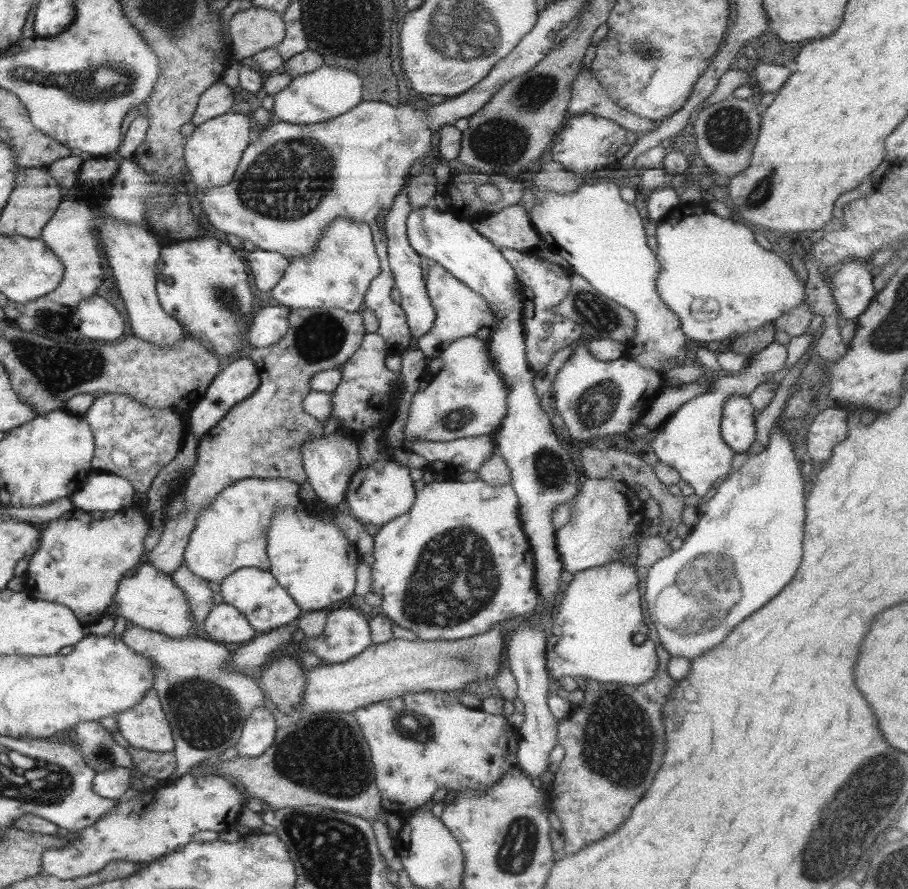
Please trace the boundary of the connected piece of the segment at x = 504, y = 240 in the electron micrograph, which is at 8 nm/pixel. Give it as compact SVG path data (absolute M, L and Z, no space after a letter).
M517 204L470 223L494 247L535 251L546 246L526 209Z

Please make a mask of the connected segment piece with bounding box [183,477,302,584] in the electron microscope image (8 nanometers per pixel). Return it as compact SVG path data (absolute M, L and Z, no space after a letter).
M250 477L227 486L198 513L195 529L183 554L184 563L196 576L218 584L245 566L268 571L270 559L265 548L272 517L277 506L299 508L302 502L298 492L299 485L288 478Z

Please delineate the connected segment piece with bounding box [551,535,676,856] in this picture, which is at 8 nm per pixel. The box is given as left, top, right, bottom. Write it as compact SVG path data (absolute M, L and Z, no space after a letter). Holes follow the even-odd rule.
M659 535L639 538L635 569L639 578L641 607L644 623L649 627L649 638L654 642L658 660L652 678L640 686L610 684L610 682L586 682L584 699L572 707L567 718L558 722L558 743L564 748L564 758L554 774L552 786L553 811L561 822L565 856L578 853L585 846L598 842L603 836L616 832L630 816L634 804L650 788L654 774L662 766L666 736L662 708L676 685L667 671L671 654L659 638L645 599L647 574L650 567L672 553L666 540ZM620 694L634 702L620 702Z

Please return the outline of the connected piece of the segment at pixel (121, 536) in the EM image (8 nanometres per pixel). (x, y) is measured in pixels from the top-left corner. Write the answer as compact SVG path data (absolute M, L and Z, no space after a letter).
M132 505L124 508L109 520L94 520L90 512L73 507L60 518L40 526L39 547L27 559L29 567L24 574L23 591L30 598L44 599L67 606L80 622L91 626L107 613L119 582L144 563L144 538L150 528L141 506Z

